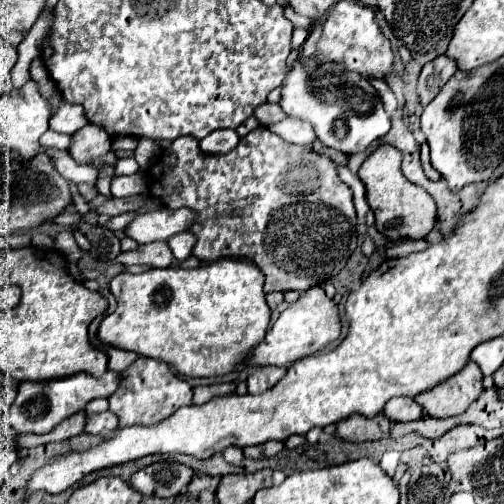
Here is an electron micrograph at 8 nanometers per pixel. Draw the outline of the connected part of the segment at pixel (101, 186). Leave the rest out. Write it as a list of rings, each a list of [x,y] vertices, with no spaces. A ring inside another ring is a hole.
[[[104,165],[102,174],[100,174],[96,182],[98,192],[107,197],[108,199],[112,198],[112,195],[110,194],[110,183],[112,179],[111,173],[112,173],[112,166]]]

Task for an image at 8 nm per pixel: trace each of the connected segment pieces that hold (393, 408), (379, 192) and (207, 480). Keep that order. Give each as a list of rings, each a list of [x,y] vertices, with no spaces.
[[[396,396],[386,402],[384,414],[394,422],[412,422],[422,418],[422,408],[414,402],[414,398]]]
[[[384,144],[378,146],[358,170],[358,176],[366,188],[366,200],[376,216],[376,230],[392,242],[424,238],[436,222],[436,204],[432,196],[424,188],[418,188],[404,178],[400,172],[400,162],[402,154],[394,146]]]
[[[194,476],[190,490],[192,492],[202,492],[202,490],[216,490],[218,478],[210,478],[210,476]]]

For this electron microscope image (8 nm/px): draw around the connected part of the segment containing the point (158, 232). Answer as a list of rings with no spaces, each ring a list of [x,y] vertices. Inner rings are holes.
[[[156,208],[150,212],[138,214],[126,228],[126,236],[134,238],[138,244],[148,244],[156,240],[168,240],[170,236],[186,230],[194,220],[194,212],[188,208],[172,210],[172,208]]]

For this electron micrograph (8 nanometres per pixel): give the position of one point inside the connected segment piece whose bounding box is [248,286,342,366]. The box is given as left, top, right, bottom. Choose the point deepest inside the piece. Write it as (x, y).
(312, 322)

